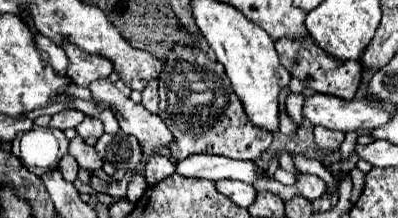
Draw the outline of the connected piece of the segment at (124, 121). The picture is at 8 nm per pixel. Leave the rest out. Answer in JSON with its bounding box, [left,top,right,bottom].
[88,79,172,157]

